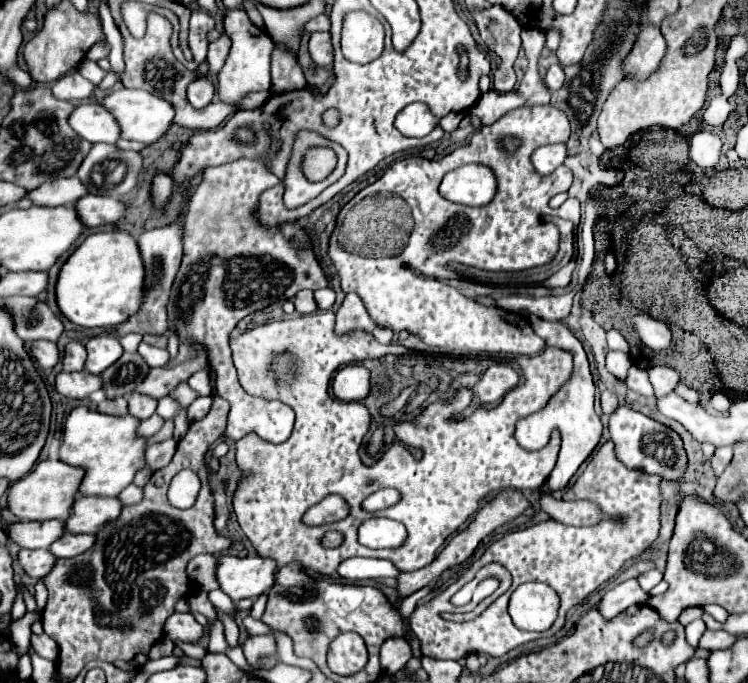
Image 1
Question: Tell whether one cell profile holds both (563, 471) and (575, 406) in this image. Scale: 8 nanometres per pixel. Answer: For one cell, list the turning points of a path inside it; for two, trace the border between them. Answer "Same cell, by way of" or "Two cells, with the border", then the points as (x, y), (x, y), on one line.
Same cell, by way of (579, 439)

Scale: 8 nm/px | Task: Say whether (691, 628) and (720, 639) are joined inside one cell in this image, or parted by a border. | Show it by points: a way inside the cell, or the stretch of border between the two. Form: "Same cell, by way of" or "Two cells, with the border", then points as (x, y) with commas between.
Two cells, with the border (698, 648), (698, 643), (700, 643), (700, 637), (702, 637), (702, 635), (704, 635), (704, 631), (708, 629)

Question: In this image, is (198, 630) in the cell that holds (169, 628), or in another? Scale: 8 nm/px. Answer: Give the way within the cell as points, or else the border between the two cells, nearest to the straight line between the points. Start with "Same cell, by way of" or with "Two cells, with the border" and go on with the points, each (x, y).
Same cell, by way of (183, 630)

